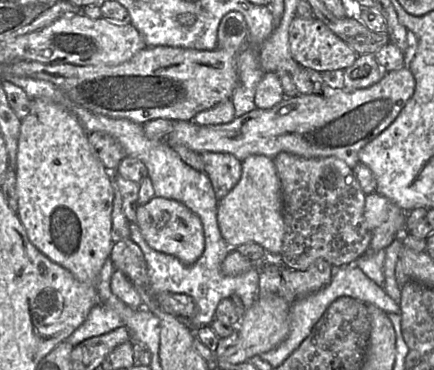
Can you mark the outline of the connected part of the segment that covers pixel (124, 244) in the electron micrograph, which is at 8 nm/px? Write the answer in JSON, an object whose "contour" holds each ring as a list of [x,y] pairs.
{"contour":[[[123,239],[112,247],[110,259],[135,286],[148,286],[149,277],[144,255],[131,239]]]}

